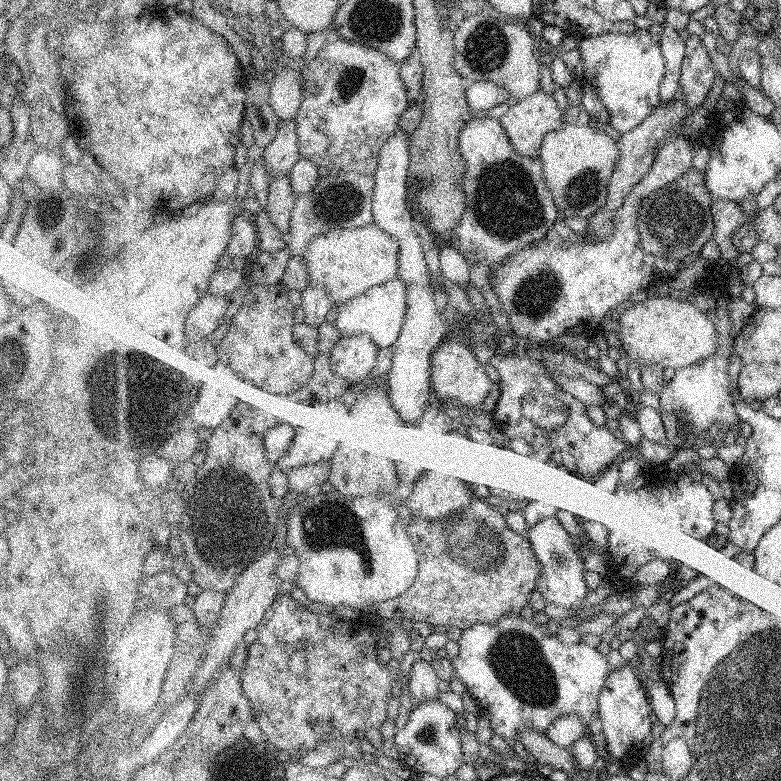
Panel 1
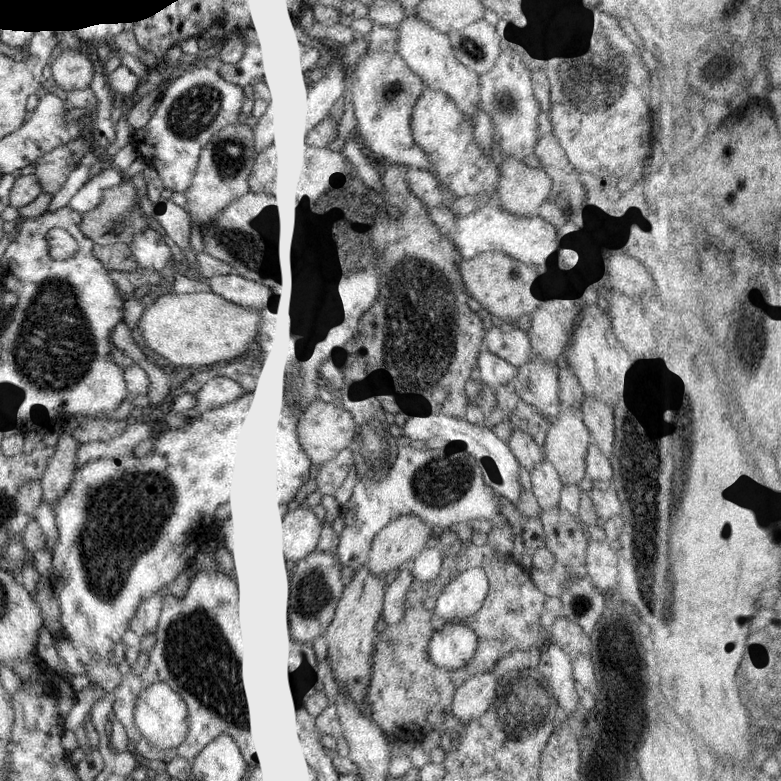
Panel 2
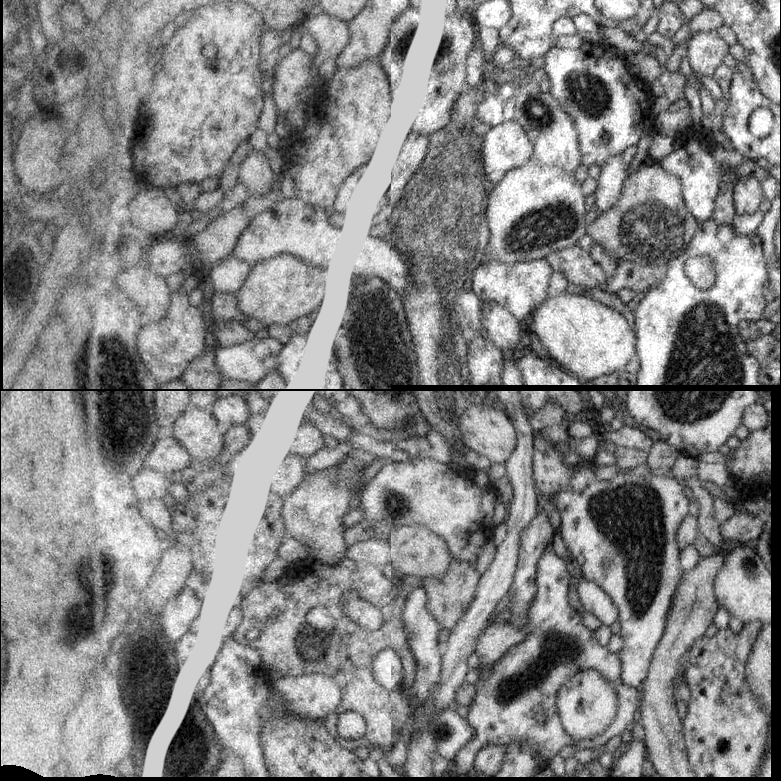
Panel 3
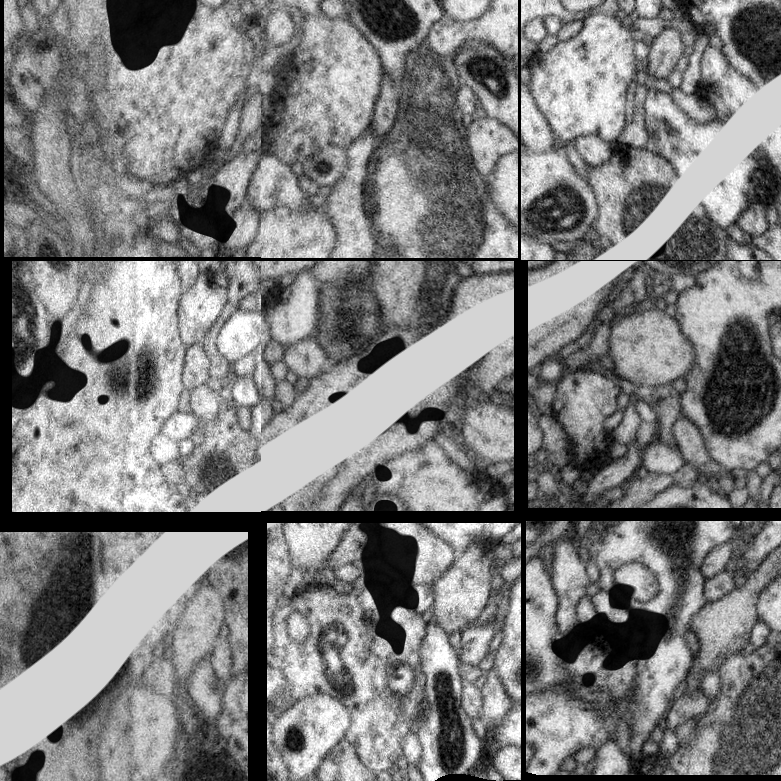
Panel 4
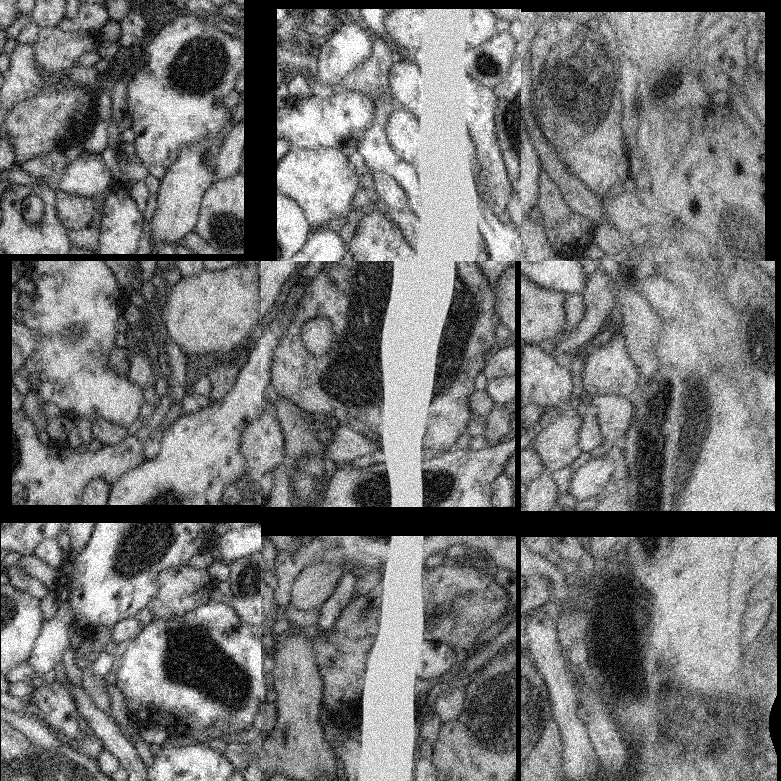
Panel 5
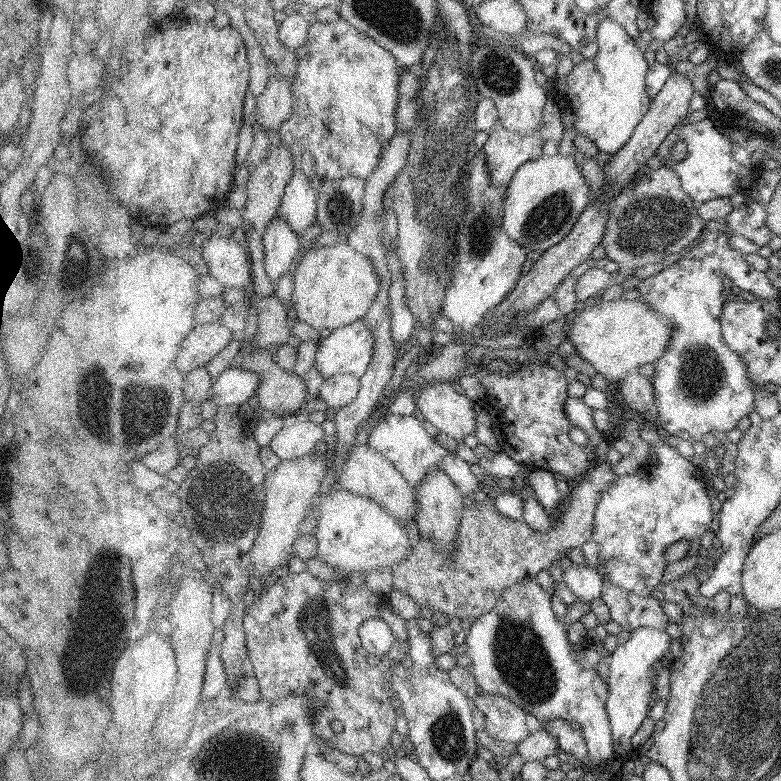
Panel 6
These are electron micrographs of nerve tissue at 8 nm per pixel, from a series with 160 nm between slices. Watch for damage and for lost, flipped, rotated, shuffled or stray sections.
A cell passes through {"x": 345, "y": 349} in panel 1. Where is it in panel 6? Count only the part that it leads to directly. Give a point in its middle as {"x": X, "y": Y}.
{"x": 339, "y": 391}

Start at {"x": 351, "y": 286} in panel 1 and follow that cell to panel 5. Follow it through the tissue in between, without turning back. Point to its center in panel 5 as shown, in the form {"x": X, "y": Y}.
{"x": 533, "y": 316}

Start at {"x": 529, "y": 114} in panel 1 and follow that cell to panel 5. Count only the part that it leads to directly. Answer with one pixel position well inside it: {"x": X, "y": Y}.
{"x": 319, "y": 183}

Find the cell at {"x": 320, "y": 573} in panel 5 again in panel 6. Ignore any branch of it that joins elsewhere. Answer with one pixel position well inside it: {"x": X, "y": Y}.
{"x": 369, "y": 474}

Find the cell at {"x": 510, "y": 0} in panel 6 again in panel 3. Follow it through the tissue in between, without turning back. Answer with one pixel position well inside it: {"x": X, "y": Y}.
{"x": 497, "y": 13}

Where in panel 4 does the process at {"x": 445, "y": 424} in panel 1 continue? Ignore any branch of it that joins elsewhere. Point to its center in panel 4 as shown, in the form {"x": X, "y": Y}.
{"x": 451, "y": 503}

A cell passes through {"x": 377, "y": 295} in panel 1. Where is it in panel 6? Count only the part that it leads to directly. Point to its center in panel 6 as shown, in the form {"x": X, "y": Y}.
{"x": 350, "y": 350}

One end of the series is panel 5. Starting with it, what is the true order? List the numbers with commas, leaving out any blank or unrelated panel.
5, 2, 3, 4, 6, 1

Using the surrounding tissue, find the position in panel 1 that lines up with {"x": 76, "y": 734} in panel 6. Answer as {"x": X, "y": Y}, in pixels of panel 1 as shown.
{"x": 57, "y": 744}

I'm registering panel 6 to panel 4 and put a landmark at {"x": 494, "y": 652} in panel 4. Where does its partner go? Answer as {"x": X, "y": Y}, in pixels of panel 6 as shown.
{"x": 487, "y": 639}

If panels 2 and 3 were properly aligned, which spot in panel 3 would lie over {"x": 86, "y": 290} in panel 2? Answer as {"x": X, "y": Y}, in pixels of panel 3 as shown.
{"x": 675, "y": 317}

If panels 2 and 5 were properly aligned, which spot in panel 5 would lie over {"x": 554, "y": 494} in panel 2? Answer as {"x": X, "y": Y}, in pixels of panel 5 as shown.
{"x": 544, "y": 481}

